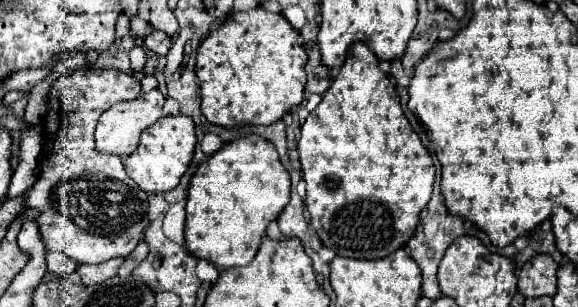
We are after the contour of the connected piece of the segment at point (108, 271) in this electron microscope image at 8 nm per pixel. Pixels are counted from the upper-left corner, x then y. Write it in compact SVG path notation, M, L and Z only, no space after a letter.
M109 259L105 263L97 263L97 265L81 265L77 269L77 273L81 275L83 285L97 285L97 283L103 283L105 279L115 277L121 263L123 263L123 259Z

